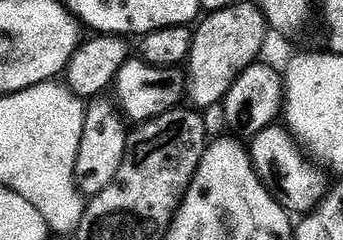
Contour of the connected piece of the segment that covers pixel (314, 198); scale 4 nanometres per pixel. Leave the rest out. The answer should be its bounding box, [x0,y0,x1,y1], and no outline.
[251,124,323,216]

